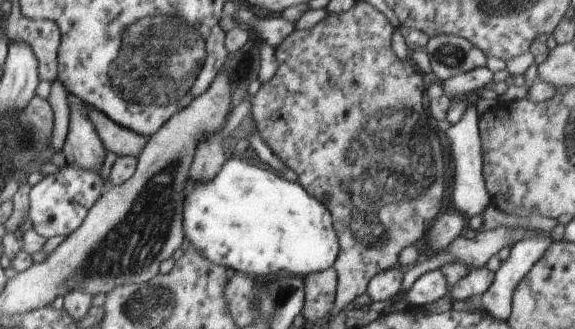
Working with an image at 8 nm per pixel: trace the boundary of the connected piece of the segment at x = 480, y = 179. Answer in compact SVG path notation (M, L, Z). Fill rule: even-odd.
M469 103L466 112L462 114L462 120L453 124L445 133L451 146L455 164L452 202L458 214L470 219L476 215L483 214L485 209L492 204L492 198L488 194L483 175L479 116L478 112L476 112L476 106Z

